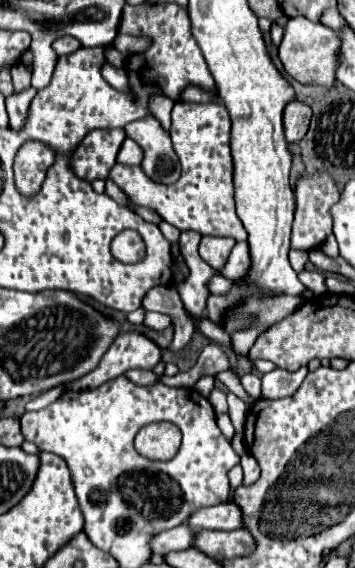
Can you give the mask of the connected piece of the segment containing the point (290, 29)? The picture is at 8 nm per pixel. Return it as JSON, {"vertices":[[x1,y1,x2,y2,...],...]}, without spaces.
{"vertices":[[290,18,284,28,284,38,278,50,278,56,284,64,284,70,302,84,320,84,332,86,334,84,334,68,338,60,334,60,338,48,338,34,318,22,310,22,306,18]]}

